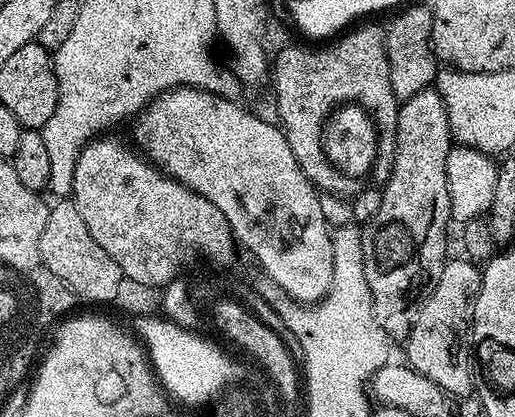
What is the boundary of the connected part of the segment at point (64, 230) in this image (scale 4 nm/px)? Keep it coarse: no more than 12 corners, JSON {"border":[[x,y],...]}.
{"border":[[71,199],[49,207],[40,264],[81,301],[124,278]]}

